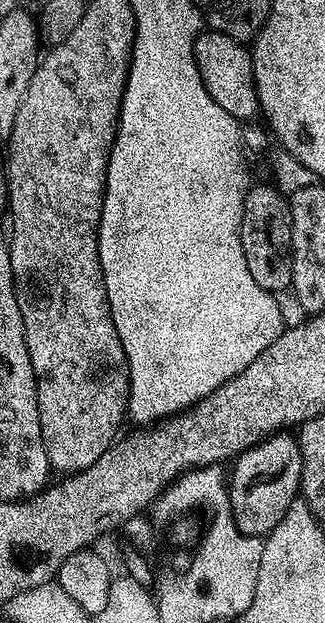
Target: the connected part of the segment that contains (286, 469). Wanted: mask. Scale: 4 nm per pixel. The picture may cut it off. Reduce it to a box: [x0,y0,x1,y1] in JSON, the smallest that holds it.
[229,433,303,537]

